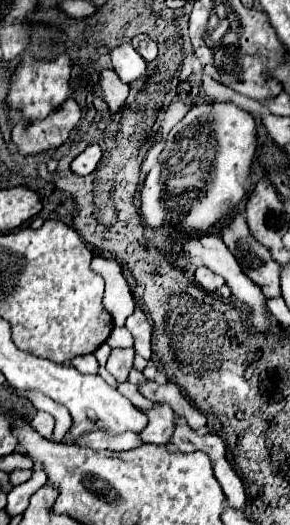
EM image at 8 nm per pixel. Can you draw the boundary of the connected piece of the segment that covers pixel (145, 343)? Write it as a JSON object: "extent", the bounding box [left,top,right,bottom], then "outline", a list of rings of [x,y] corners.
{"extent":[126,307,152,361],"outline":[[[138,307],[128,319],[126,319],[126,329],[132,333],[134,337],[134,351],[144,357],[146,361],[150,361],[152,355],[152,325],[146,319],[146,315],[142,313],[142,309]]]}

